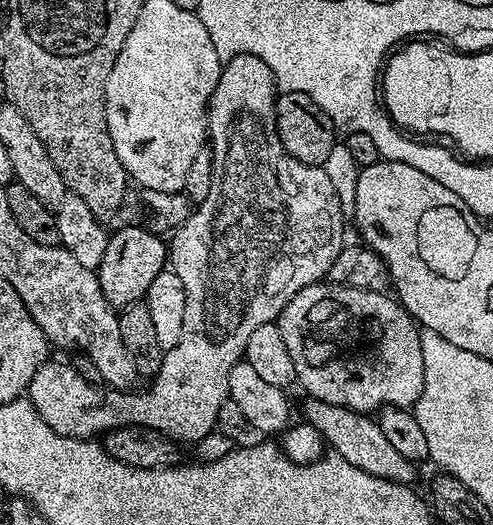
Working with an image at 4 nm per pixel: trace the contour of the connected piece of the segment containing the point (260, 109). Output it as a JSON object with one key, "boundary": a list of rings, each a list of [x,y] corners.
{"boundary":[[[237,54],[233,59],[223,64],[223,73],[219,75],[219,81],[213,90],[211,101],[207,107],[209,151],[211,154],[209,194],[205,194],[205,198],[198,201],[197,207],[188,219],[174,229],[172,236],[175,237],[172,238],[171,236],[169,240],[170,271],[177,273],[181,278],[181,286],[185,286],[185,330],[181,330],[181,342],[177,342],[177,346],[164,351],[163,365],[159,368],[159,373],[153,378],[152,384],[155,385],[148,392],[124,391],[121,388],[93,385],[92,382],[87,382],[85,378],[81,378],[81,374],[75,369],[74,363],[62,364],[55,358],[49,358],[39,367],[37,374],[33,374],[25,393],[26,399],[31,401],[31,405],[37,410],[37,414],[41,414],[41,418],[45,418],[45,426],[57,430],[57,434],[72,436],[78,440],[99,438],[108,432],[124,428],[130,424],[136,424],[149,430],[157,430],[176,442],[203,440],[206,435],[216,431],[215,423],[217,422],[217,413],[221,411],[221,402],[225,402],[229,398],[227,395],[229,370],[233,370],[233,366],[237,366],[239,361],[244,359],[243,351],[245,346],[249,346],[249,338],[253,335],[253,330],[257,330],[257,326],[265,326],[278,321],[281,310],[285,310],[289,298],[293,298],[293,294],[297,294],[297,290],[301,290],[307,284],[322,281],[326,277],[329,266],[333,266],[333,258],[337,258],[337,254],[345,246],[345,240],[343,240],[345,222],[339,216],[339,200],[323,166],[301,162],[296,156],[291,156],[285,150],[275,121],[276,99],[277,89],[273,78],[273,70],[269,70],[269,66],[265,66],[265,62],[261,62],[261,58],[257,58],[253,54]]]}

